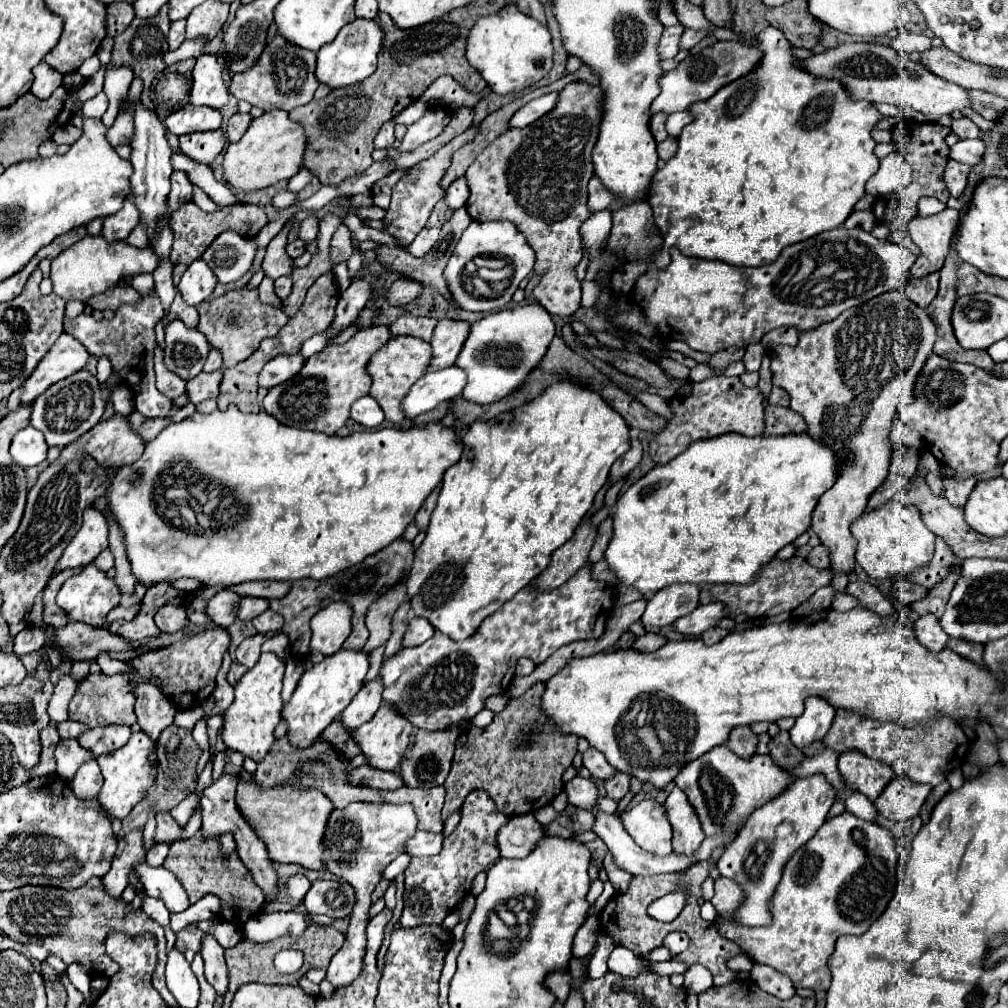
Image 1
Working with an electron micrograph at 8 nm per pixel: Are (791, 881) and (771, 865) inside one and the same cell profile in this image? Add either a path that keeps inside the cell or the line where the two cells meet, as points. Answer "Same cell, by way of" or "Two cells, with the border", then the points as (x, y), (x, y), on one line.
Two cells, with the border (771, 915), (768, 902), (782, 879), (783, 865), (806, 842)

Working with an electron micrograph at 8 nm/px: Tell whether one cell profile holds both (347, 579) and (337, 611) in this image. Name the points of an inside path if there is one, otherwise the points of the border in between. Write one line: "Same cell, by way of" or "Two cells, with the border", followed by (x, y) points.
Two cells, with the border (309, 651), (311, 642), (310, 620), (314, 617), (314, 614), (317, 614), (322, 608), (332, 604), (332, 602), (347, 602), (352, 607), (351, 631)

